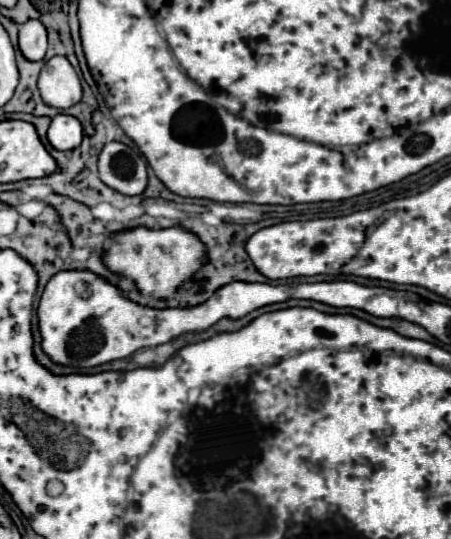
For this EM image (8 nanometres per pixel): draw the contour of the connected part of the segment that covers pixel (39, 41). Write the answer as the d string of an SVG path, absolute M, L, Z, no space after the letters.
M24 22L20 26L20 36L18 36L18 46L20 52L26 60L42 60L48 48L48 40L46 40L46 28L42 26L42 22Z

